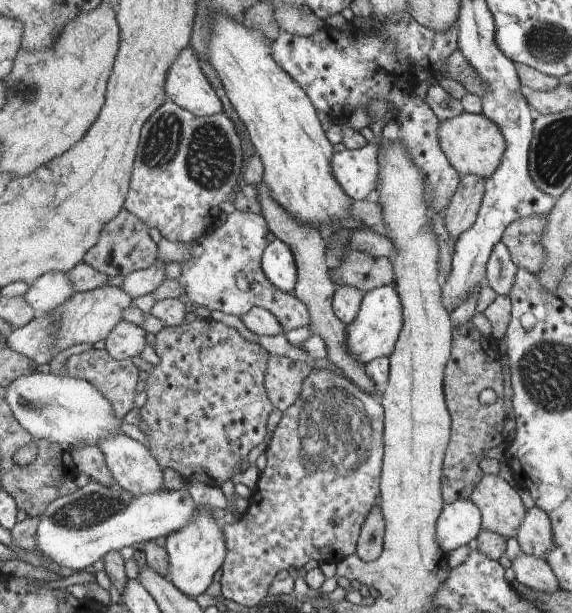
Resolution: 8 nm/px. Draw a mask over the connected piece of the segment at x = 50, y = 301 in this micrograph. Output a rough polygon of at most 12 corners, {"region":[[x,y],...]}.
{"region":[[68,272],[40,276],[24,297],[45,315],[76,292]]}

